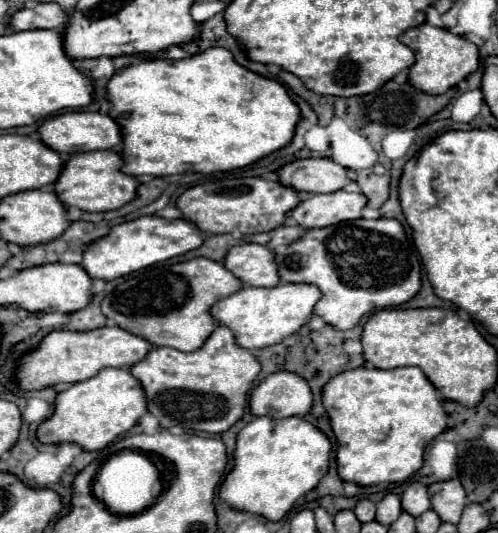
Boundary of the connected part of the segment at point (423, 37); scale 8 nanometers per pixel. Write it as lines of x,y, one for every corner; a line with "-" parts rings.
422,24
416,28
410,28
402,34
402,42
414,50
416,62
408,70
408,82
414,88
420,88
422,92
428,92
432,96
444,94
446,90
454,88
460,80
466,78
466,74
474,72
478,68
478,48
476,44
468,42
464,36
452,34
444,28
436,28
430,24

